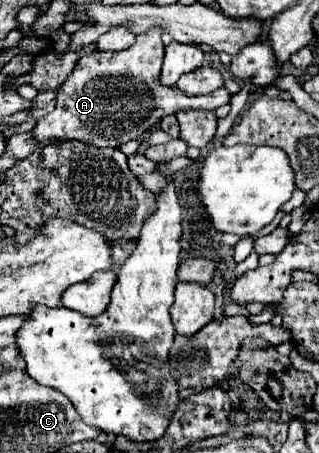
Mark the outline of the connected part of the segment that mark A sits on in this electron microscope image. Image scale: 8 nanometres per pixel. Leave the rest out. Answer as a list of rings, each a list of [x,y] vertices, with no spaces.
[[[151,28],[149,32],[143,32],[137,36],[137,42],[125,50],[125,52],[93,52],[91,56],[85,56],[73,74],[67,78],[67,82],[59,88],[57,92],[57,108],[49,114],[37,120],[33,128],[33,140],[43,146],[51,146],[57,142],[67,142],[67,140],[79,140],[91,146],[99,148],[119,148],[123,142],[129,140],[141,140],[147,130],[151,130],[163,116],[167,114],[177,114],[181,110],[215,110],[223,104],[229,104],[231,94],[225,88],[219,88],[217,92],[205,94],[205,96],[185,96],[179,88],[167,88],[161,86],[159,82],[159,70],[163,64],[163,54],[165,46],[161,40],[163,28]]]

